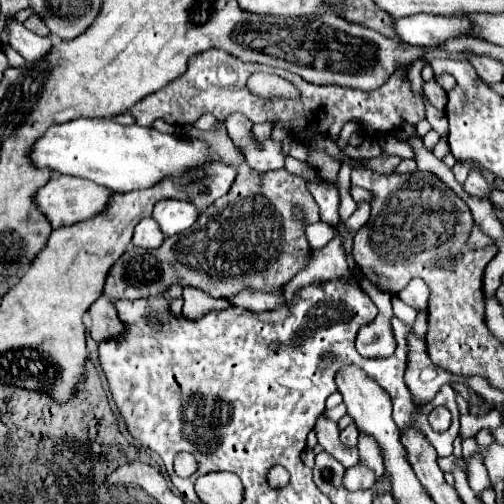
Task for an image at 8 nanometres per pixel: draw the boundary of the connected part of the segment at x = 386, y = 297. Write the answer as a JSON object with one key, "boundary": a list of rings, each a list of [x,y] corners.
{"boundary":[[[363,279],[360,285],[376,304],[379,312],[372,324],[360,328],[356,336],[356,350],[366,358],[388,358],[392,356],[392,350],[396,350],[390,328],[390,318],[393,317],[391,294],[378,289],[368,279]]]}

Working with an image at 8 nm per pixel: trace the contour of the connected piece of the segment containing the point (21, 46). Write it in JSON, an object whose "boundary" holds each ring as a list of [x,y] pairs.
{"boundary":[[[14,16],[6,18],[4,30],[8,32],[8,42],[10,46],[26,60],[40,60],[40,56],[44,56],[44,52],[48,52],[48,48],[52,48],[52,40],[50,38],[42,38],[34,32],[30,32],[24,24],[16,22]]]}

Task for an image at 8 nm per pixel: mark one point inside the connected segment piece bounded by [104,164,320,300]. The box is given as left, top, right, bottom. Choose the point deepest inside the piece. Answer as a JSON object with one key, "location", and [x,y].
{"location":[248,239]}

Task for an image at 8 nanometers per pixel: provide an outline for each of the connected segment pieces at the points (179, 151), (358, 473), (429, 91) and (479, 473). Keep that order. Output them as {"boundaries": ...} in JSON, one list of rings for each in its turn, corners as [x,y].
{"boundaries":[[[[78,118],[78,120],[50,126],[48,132],[44,132],[30,148],[30,162],[36,168],[48,168],[56,174],[92,180],[100,186],[110,188],[112,192],[132,192],[132,190],[150,188],[152,184],[158,184],[158,180],[162,180],[164,176],[170,174],[182,176],[186,174],[186,170],[198,170],[202,168],[204,162],[216,162],[216,160],[218,156],[210,154],[206,144],[200,140],[186,140],[174,134],[162,134],[154,128],[144,128],[138,124],[122,126],[110,118]]],[[[356,464],[352,468],[346,470],[346,476],[344,476],[344,488],[348,490],[368,490],[372,488],[372,484],[376,482],[376,474],[364,466],[364,464]]],[[[436,80],[424,82],[422,92],[424,92],[424,96],[430,100],[430,104],[434,108],[438,108],[438,110],[444,110],[446,108],[446,92],[444,92],[444,88]]],[[[480,456],[478,458],[466,458],[468,462],[468,484],[474,492],[484,492],[490,488],[490,478],[484,472],[484,464],[480,464]]]]}

